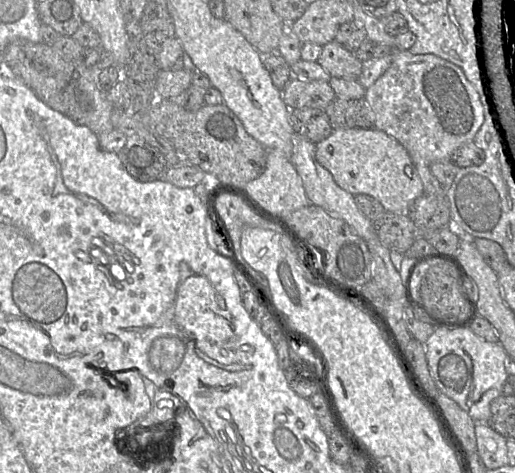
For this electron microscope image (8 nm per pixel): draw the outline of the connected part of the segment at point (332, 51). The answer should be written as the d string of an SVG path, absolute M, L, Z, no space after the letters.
M336 41L322 46L317 63L335 78L357 80L362 71L362 61Z

